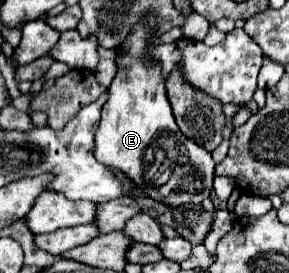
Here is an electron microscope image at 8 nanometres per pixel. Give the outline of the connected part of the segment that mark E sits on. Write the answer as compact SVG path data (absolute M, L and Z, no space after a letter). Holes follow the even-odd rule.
M139 25L139 29L135 29L135 33L131 33L131 37L121 45L121 49L125 49L127 53L115 59L119 73L107 89L109 99L103 105L103 117L95 133L95 159L111 169L123 171L139 189L145 191L147 197L155 201L161 201L171 207L185 205L185 203L201 203L205 197L211 195L213 177L215 177L215 161L205 147L189 141L179 131L171 113L171 105L165 95L165 81L159 81L159 77L155 77L155 65L147 67L143 65L143 61L139 61L139 65L131 65L131 57L143 53L149 47L147 43L149 37L153 35L147 33L143 25ZM127 65L131 65L131 69L127 69ZM123 69L127 69L127 81L123 81ZM171 155L181 155L187 159L187 165L195 167L195 171L205 181L205 187L201 193L177 193L177 197L161 195L161 191L155 187L155 179L165 169L165 163L175 161L175 157Z

